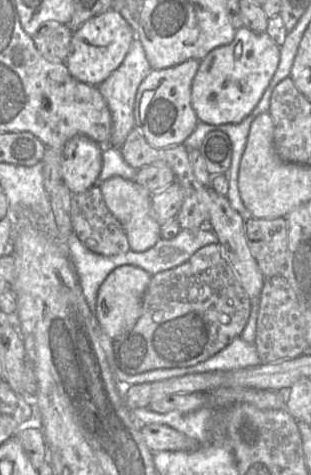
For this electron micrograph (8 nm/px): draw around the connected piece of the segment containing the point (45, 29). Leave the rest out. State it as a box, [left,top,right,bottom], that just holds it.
[33,22,73,63]

